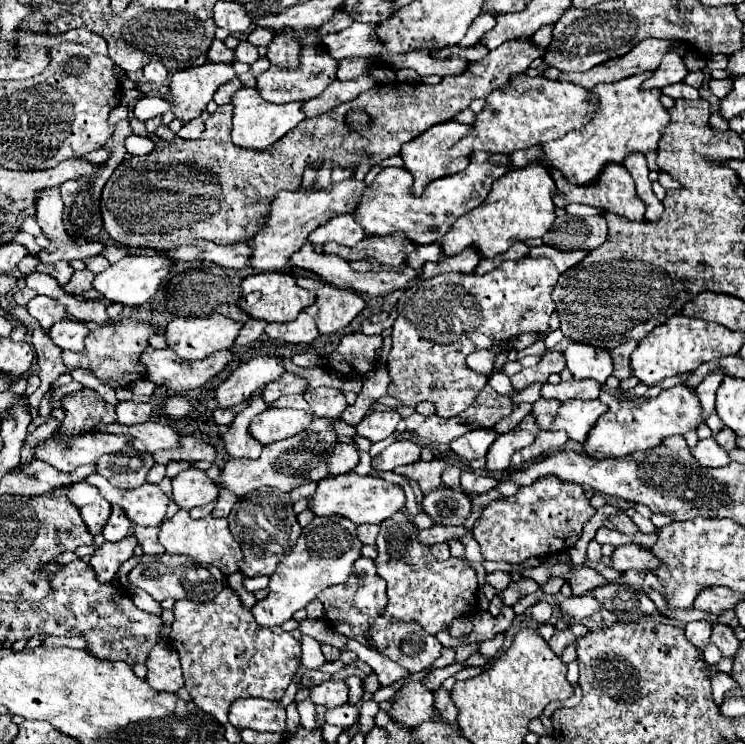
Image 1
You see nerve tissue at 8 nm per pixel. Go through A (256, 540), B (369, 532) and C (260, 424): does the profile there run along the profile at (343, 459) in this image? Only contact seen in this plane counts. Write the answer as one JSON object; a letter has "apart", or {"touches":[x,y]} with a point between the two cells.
{"A":"apart","B":"apart","C":"apart"}

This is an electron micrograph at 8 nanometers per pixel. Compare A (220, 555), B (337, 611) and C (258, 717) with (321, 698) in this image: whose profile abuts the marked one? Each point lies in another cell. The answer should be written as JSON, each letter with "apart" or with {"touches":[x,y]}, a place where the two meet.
{"A":"apart","B":"apart","C":"apart"}

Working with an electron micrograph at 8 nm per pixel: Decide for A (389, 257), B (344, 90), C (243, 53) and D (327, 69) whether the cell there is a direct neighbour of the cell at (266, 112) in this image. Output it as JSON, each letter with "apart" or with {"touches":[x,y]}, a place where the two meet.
{"A":"apart","B":{"touches":[302,110]},"C":"apart","D":{"touches":[272,102]}}

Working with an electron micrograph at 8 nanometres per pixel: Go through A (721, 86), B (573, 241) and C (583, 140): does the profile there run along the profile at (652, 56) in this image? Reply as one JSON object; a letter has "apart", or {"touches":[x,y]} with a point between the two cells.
{"A":"apart","B":"apart","C":{"touches":[620,79]}}

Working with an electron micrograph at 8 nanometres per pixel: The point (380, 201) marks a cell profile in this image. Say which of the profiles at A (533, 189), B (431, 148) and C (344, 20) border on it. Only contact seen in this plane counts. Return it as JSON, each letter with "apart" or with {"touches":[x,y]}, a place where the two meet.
{"A":{"touches":[475,207]},"B":{"touches":[431,181]},"C":"apart"}

